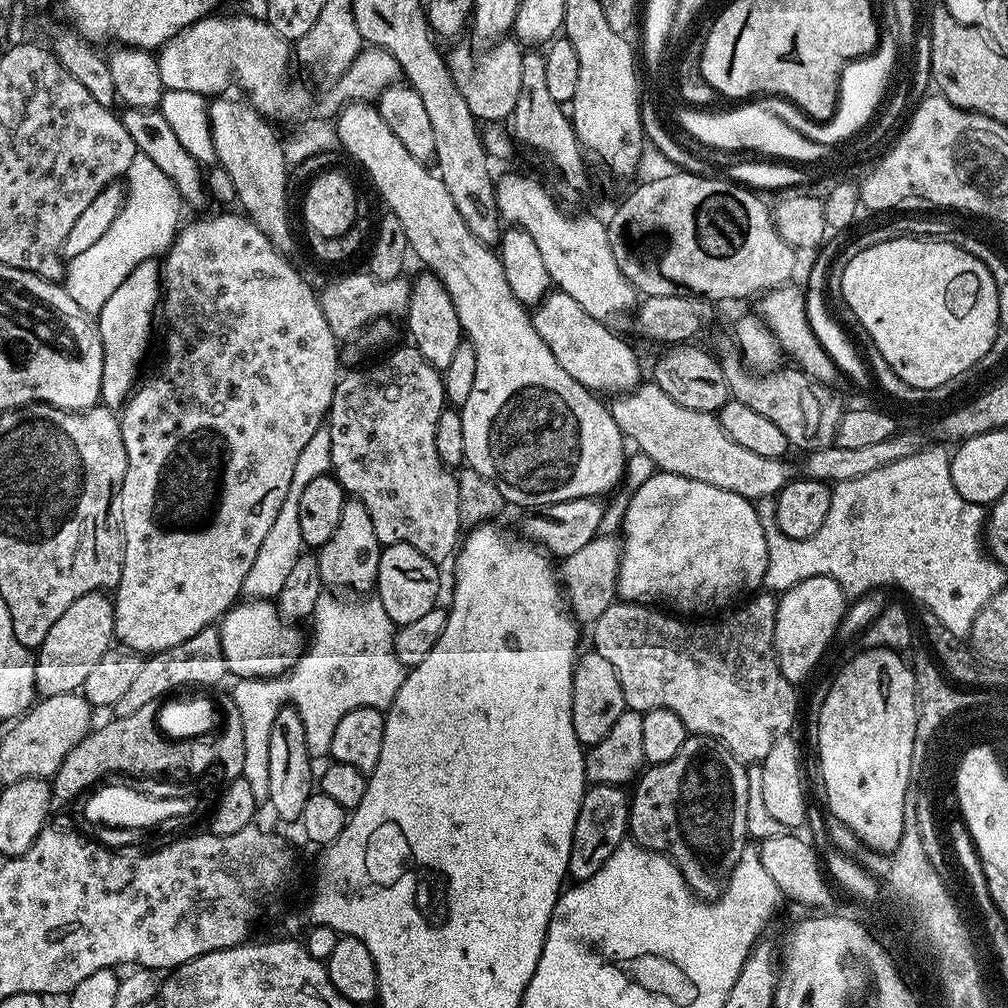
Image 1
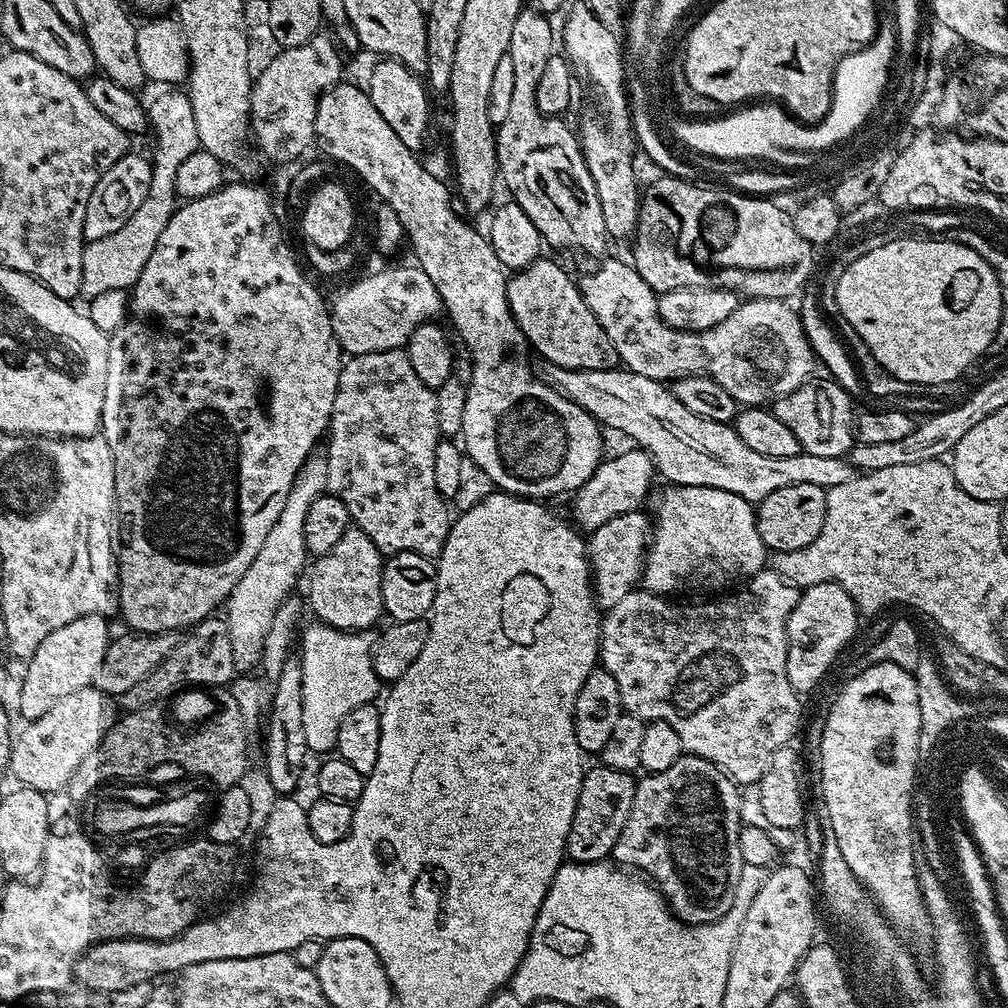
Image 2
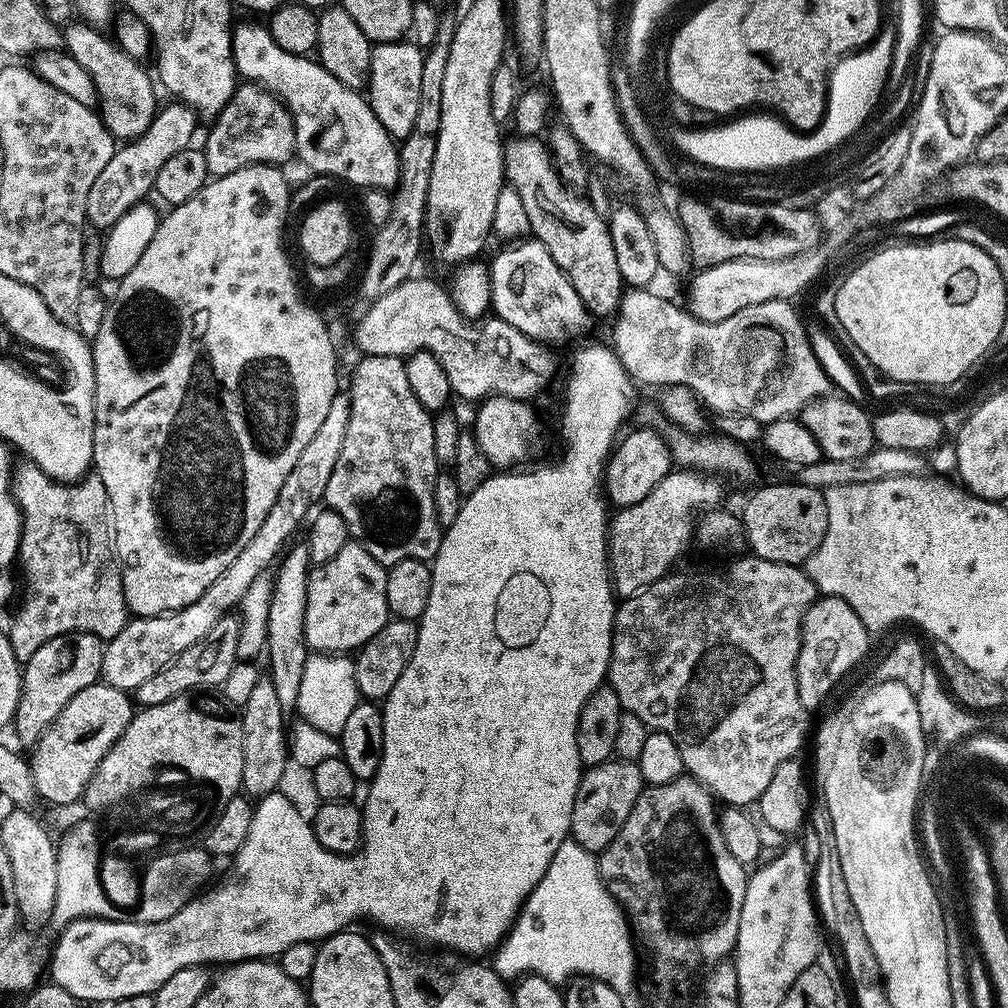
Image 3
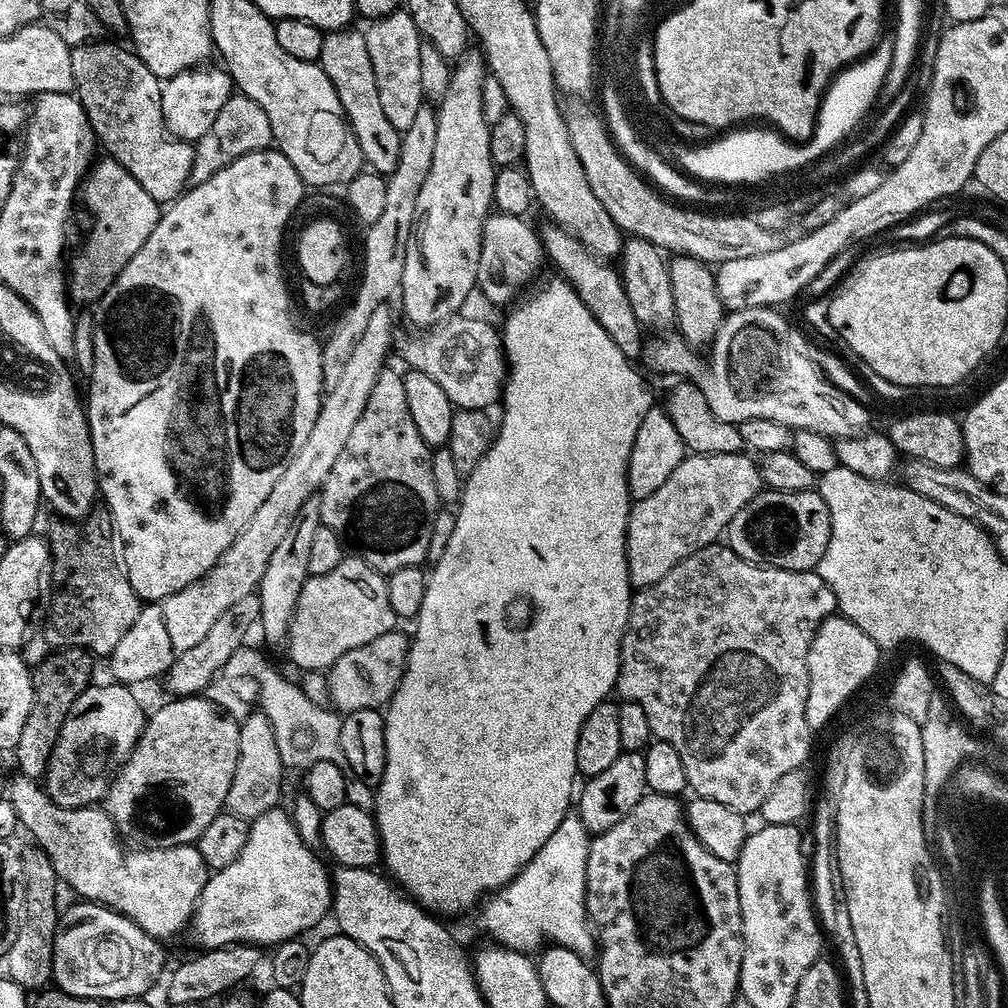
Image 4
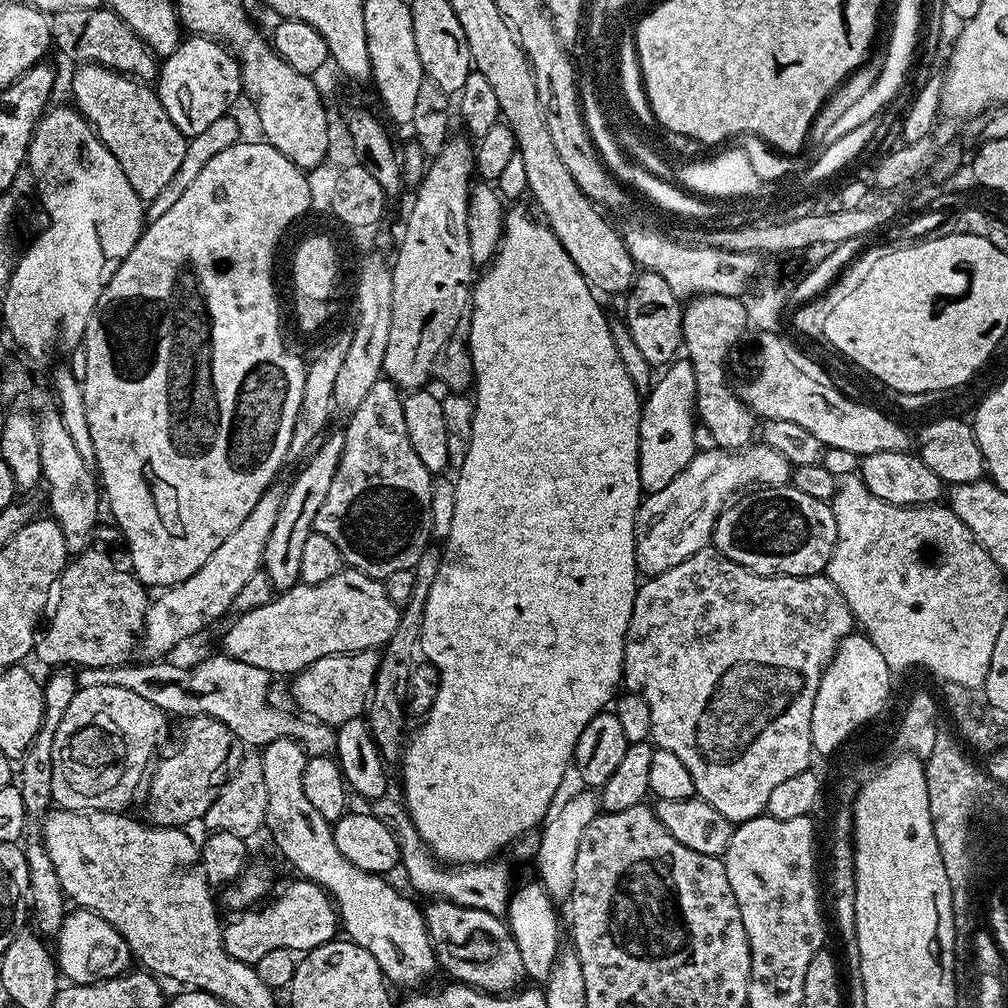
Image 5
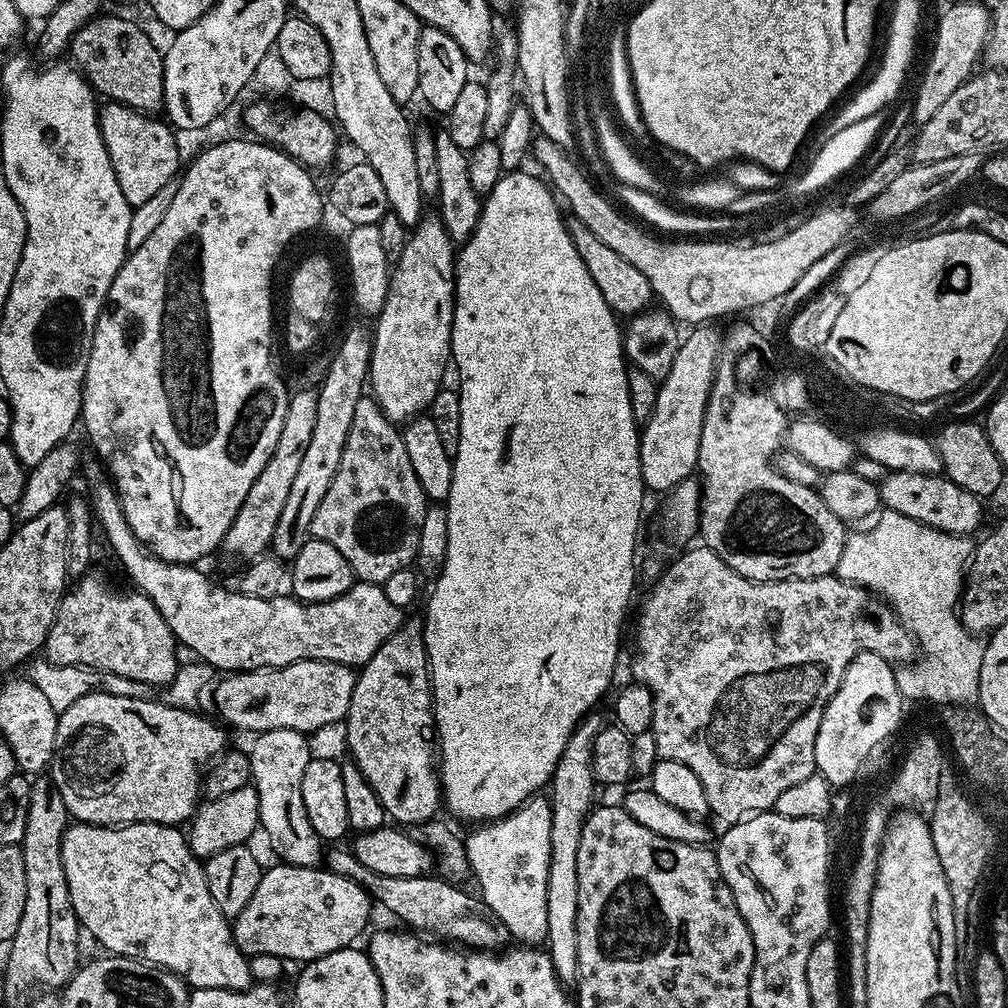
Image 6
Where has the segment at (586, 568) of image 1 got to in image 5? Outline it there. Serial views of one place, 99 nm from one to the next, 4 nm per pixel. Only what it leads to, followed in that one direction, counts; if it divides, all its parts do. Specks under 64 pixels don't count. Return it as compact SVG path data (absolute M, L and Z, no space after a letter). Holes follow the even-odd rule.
M755 443L733 452L723 452L720 446L712 446L716 448L709 452L697 451L690 466L670 486L641 499L636 515L636 567L645 577L662 574L670 566L678 566L678 562L686 562L690 554L709 547L718 518L737 494L757 486L783 488L791 481L792 463L782 458L778 450Z

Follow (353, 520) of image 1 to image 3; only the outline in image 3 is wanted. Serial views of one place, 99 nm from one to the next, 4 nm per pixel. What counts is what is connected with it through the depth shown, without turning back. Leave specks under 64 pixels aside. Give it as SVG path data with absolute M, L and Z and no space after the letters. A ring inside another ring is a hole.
M355 542L342 546L342 551L330 562L315 565L308 574L308 593L306 594L306 622L304 633L309 649L316 654L352 654L355 653L386 622L390 619L388 603L386 602L386 578L388 577L385 565L379 564L366 550Z

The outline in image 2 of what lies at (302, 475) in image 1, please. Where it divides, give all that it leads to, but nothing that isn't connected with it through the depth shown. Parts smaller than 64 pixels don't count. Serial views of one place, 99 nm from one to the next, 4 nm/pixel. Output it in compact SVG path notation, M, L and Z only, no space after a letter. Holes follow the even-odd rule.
M295 480L297 484L304 484L304 492L296 492L292 487L287 495L285 506L279 520L274 522L270 533L262 542L262 549L258 550L257 557L250 564L242 578L235 584L224 603L224 619L230 630L231 646L233 647L234 668L237 675L249 675L256 670L264 656L266 634L269 633L270 623L278 606L285 598L293 593L292 586L301 572L304 562L308 560L305 550L303 527L306 520L306 511L314 498L327 491L326 480Z

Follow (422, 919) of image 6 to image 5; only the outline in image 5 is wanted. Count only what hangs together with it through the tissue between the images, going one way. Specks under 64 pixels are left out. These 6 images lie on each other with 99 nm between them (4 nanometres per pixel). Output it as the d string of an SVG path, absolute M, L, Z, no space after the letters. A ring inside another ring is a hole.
M435 900L427 903L423 909L424 921L427 922L431 936L432 948L435 950L436 961L441 969L449 972L453 981L468 984L471 988L479 988L481 992L493 994L512 994L525 983L522 954L507 923L488 911L462 907L451 900Z

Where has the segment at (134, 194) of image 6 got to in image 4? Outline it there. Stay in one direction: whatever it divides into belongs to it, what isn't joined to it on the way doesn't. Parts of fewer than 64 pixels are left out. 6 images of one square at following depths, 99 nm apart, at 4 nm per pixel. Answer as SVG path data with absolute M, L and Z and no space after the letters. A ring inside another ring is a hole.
M93 42L80 44L72 49L72 65L74 66L74 95L86 110L86 118L90 122L92 132L96 135L99 147L104 148L109 157L121 164L154 198L156 203L167 206L178 197L184 195L189 187L191 168L194 166L195 147L189 141L175 139L168 134L168 127L162 118L162 81L159 76L147 68L136 57L135 51L116 52L112 44Z

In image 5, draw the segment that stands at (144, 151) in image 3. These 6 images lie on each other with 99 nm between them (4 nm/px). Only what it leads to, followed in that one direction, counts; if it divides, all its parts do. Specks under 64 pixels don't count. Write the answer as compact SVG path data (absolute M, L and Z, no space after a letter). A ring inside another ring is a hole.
M192 34L181 39L174 54L163 57L154 87L166 114L170 114L170 122L178 126L185 138L191 138L207 130L218 118L229 115L231 105L240 99L240 63L225 45Z

